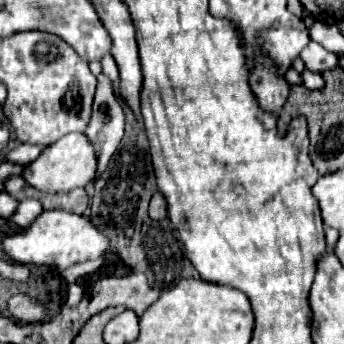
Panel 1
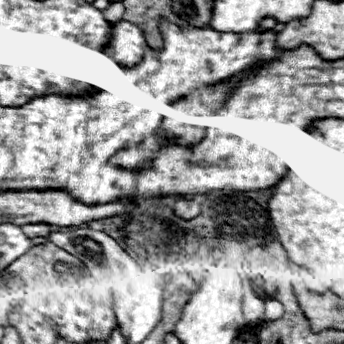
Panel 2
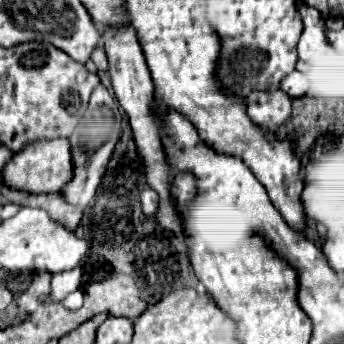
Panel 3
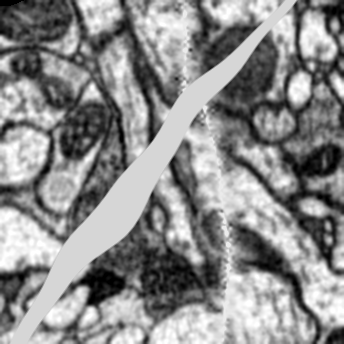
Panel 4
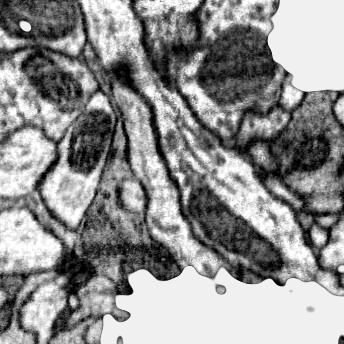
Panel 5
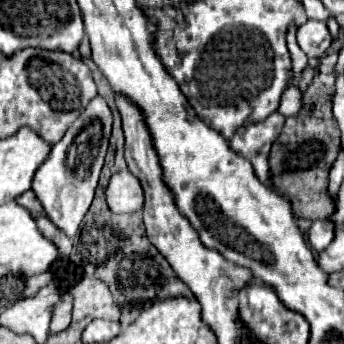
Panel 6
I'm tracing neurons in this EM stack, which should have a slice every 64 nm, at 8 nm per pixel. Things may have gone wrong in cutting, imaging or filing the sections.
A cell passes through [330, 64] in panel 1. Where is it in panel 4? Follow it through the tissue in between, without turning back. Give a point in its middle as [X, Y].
[316, 42]

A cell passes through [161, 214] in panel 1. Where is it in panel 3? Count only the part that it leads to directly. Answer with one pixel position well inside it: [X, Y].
[149, 200]

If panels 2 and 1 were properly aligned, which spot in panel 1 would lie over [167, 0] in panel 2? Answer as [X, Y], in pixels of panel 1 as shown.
[324, 130]

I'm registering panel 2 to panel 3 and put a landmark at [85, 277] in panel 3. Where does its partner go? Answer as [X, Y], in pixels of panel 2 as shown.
[255, 290]

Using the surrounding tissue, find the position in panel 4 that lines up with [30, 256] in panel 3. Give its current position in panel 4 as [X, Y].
[22, 256]

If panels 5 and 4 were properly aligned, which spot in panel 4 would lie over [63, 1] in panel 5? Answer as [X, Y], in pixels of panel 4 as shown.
[56, 2]

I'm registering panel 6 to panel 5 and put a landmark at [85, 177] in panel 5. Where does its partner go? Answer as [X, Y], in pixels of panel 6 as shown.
[85, 177]

